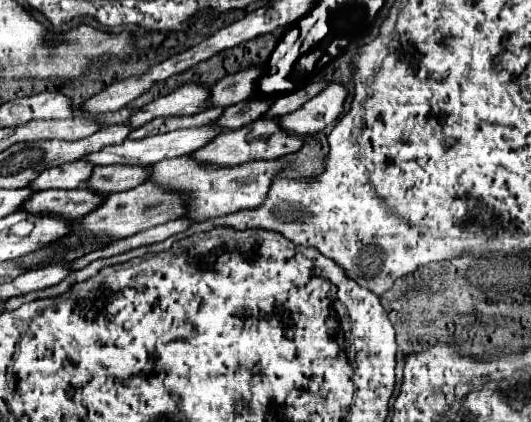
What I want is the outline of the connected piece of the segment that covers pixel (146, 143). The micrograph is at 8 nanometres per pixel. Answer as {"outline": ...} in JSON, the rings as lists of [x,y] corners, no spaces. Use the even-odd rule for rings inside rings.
{"outline":[[[205,125],[205,127],[197,127],[197,129],[179,129],[179,131],[171,131],[171,133],[163,133],[163,135],[153,135],[153,137],[145,137],[141,141],[131,141],[125,139],[121,145],[109,145],[97,153],[89,153],[85,155],[83,161],[89,161],[93,165],[153,165],[157,161],[169,159],[169,157],[181,157],[187,155],[199,147],[203,147],[205,143],[209,143],[215,135],[219,135],[221,129]]]}

